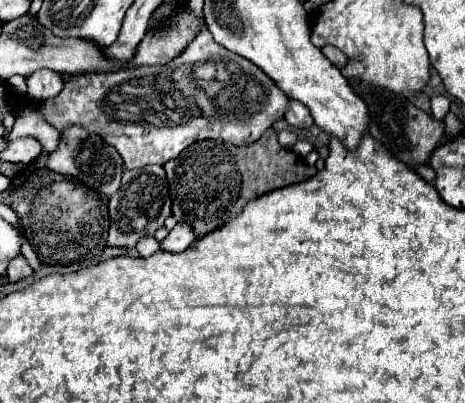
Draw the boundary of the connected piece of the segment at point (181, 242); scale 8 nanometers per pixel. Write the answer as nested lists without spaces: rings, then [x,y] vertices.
[[[178,223],[160,245],[164,251],[182,253],[192,245],[192,229],[188,229],[188,225],[184,225],[184,223]]]

